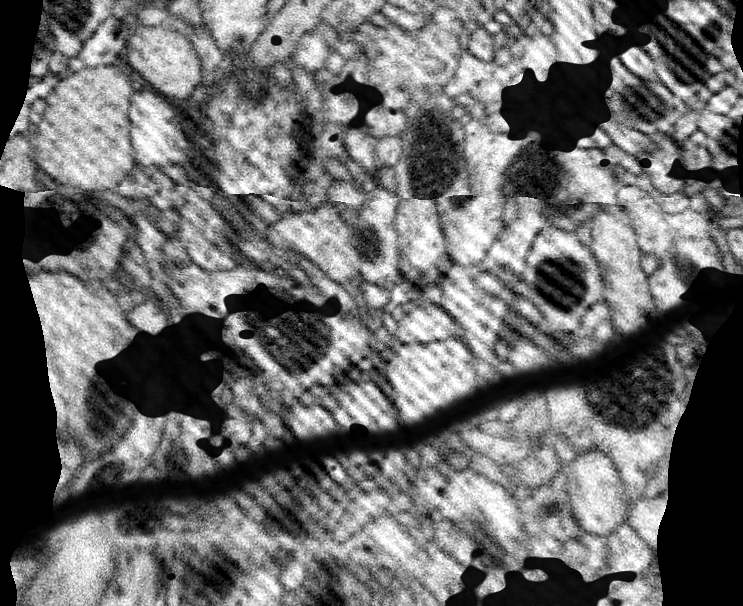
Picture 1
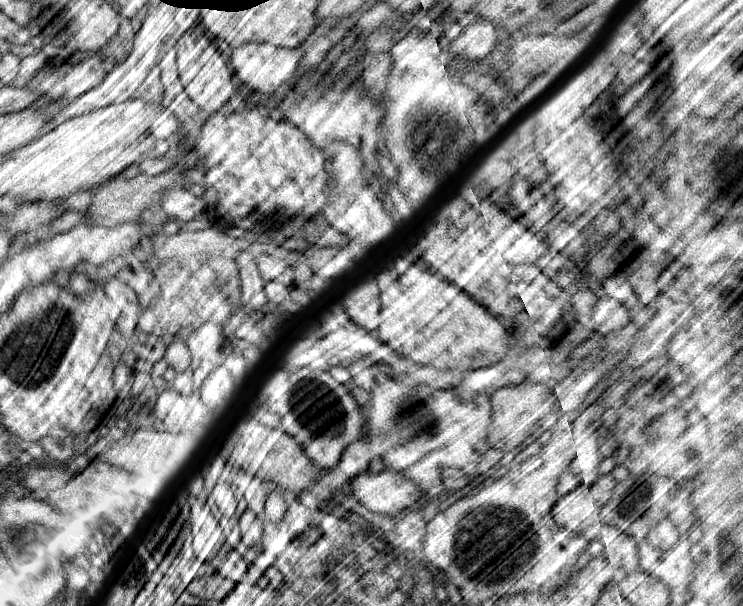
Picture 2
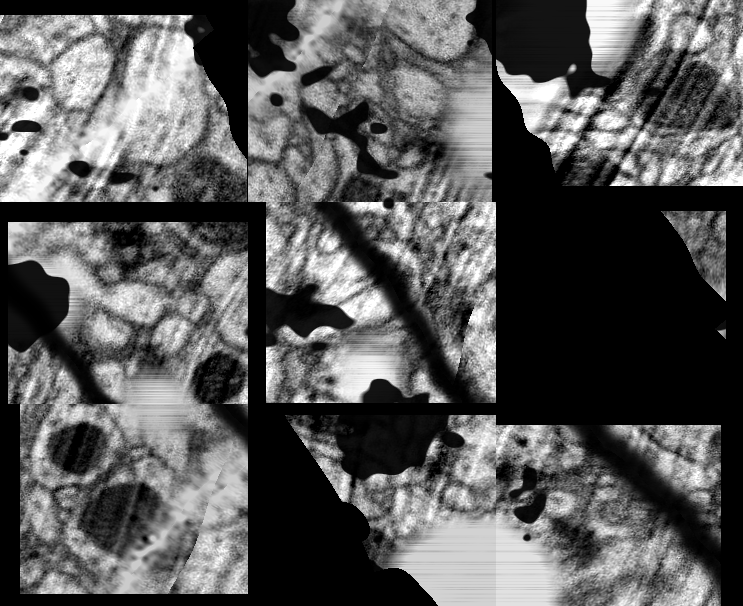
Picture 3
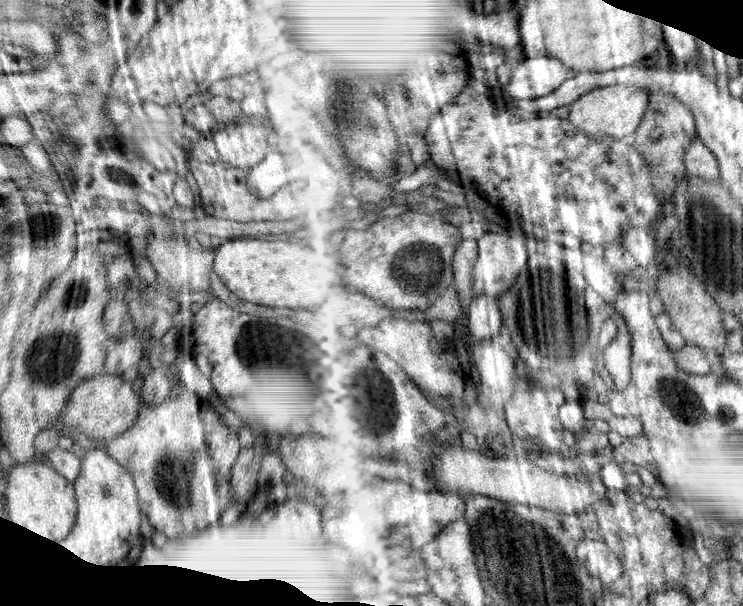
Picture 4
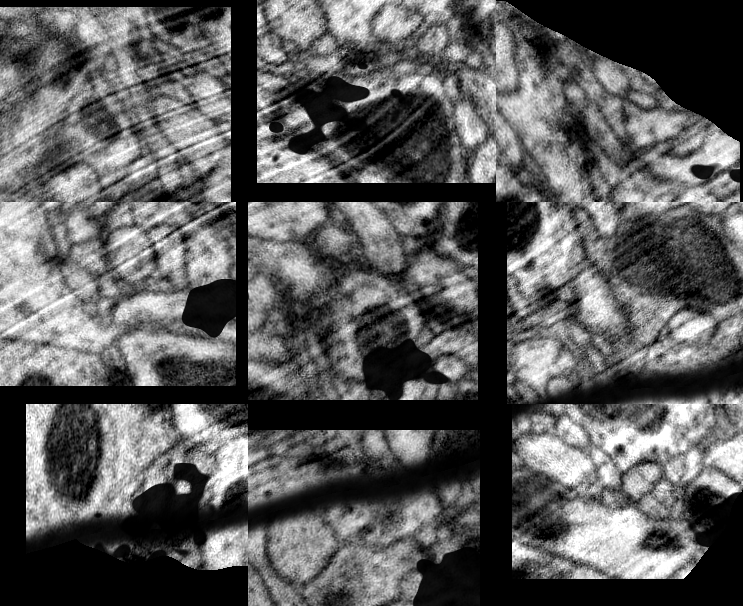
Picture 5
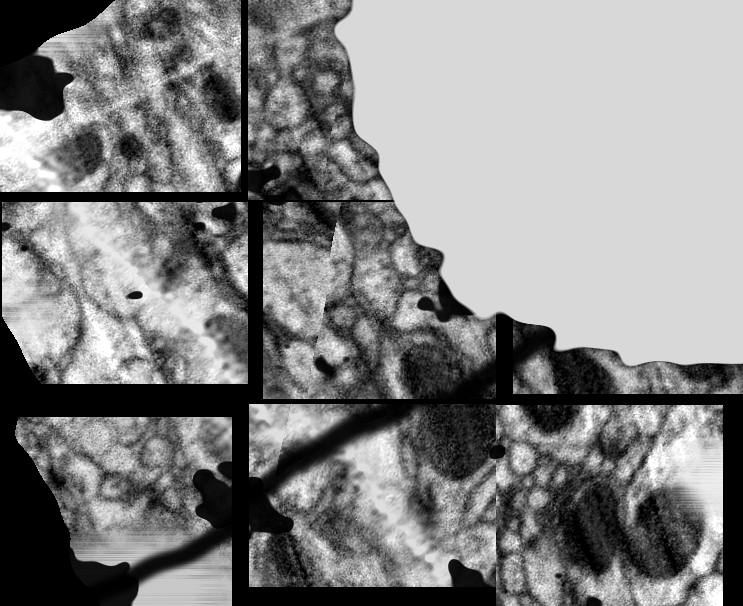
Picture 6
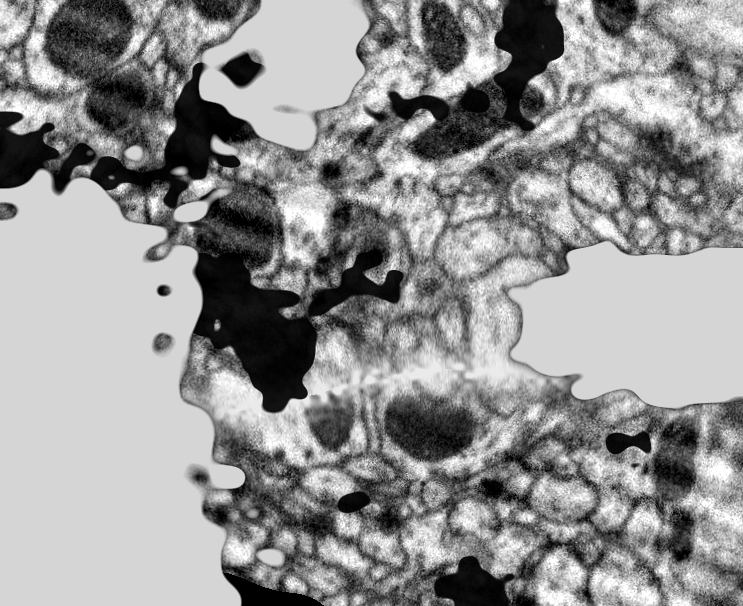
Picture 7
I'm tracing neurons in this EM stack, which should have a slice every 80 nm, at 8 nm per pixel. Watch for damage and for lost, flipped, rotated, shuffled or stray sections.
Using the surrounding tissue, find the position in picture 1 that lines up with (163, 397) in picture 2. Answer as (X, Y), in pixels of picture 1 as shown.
(520, 31)

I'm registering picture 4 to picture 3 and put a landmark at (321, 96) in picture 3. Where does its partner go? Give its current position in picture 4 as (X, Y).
(115, 407)

